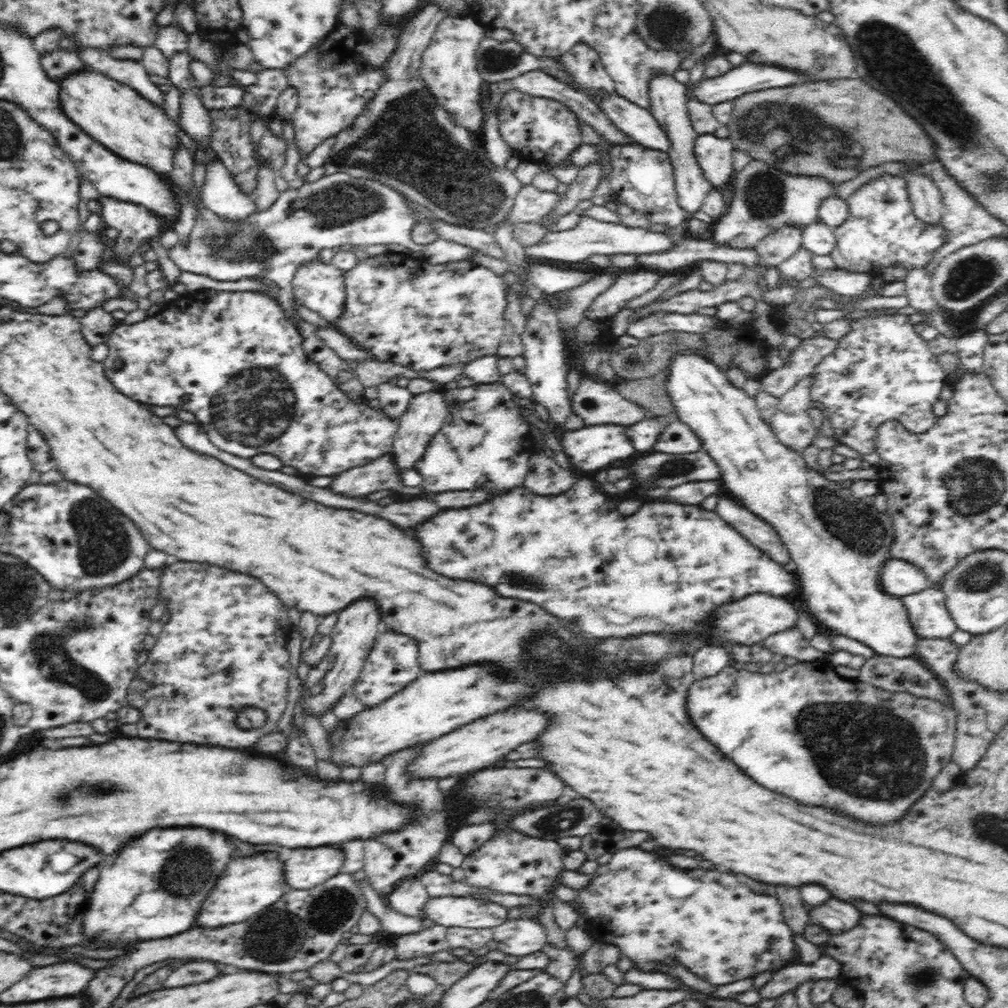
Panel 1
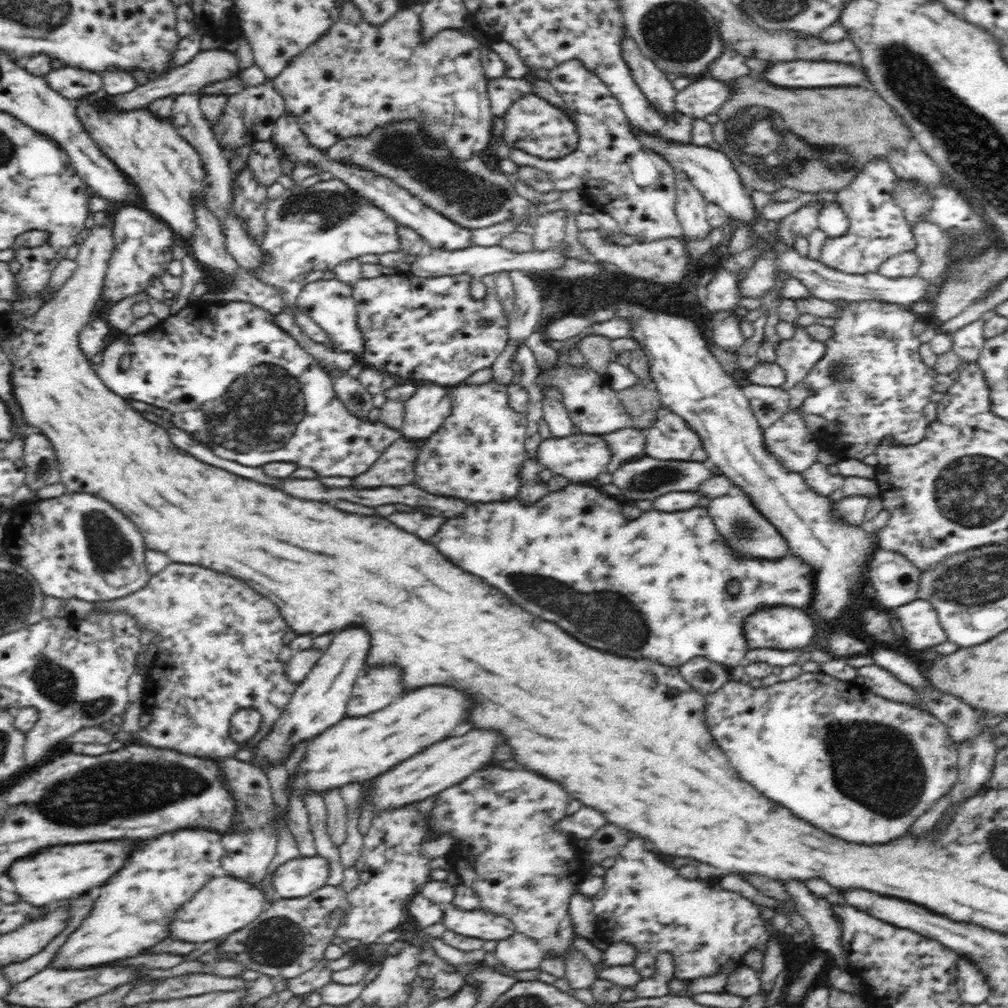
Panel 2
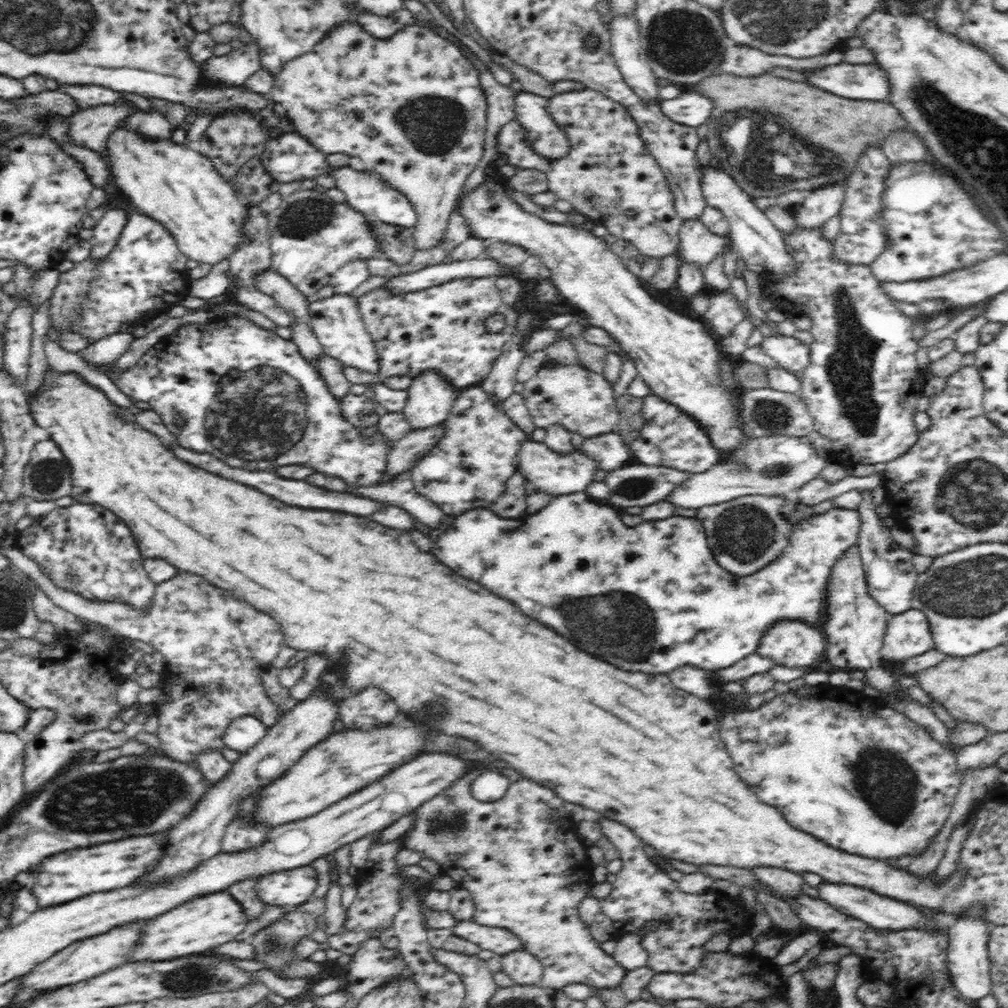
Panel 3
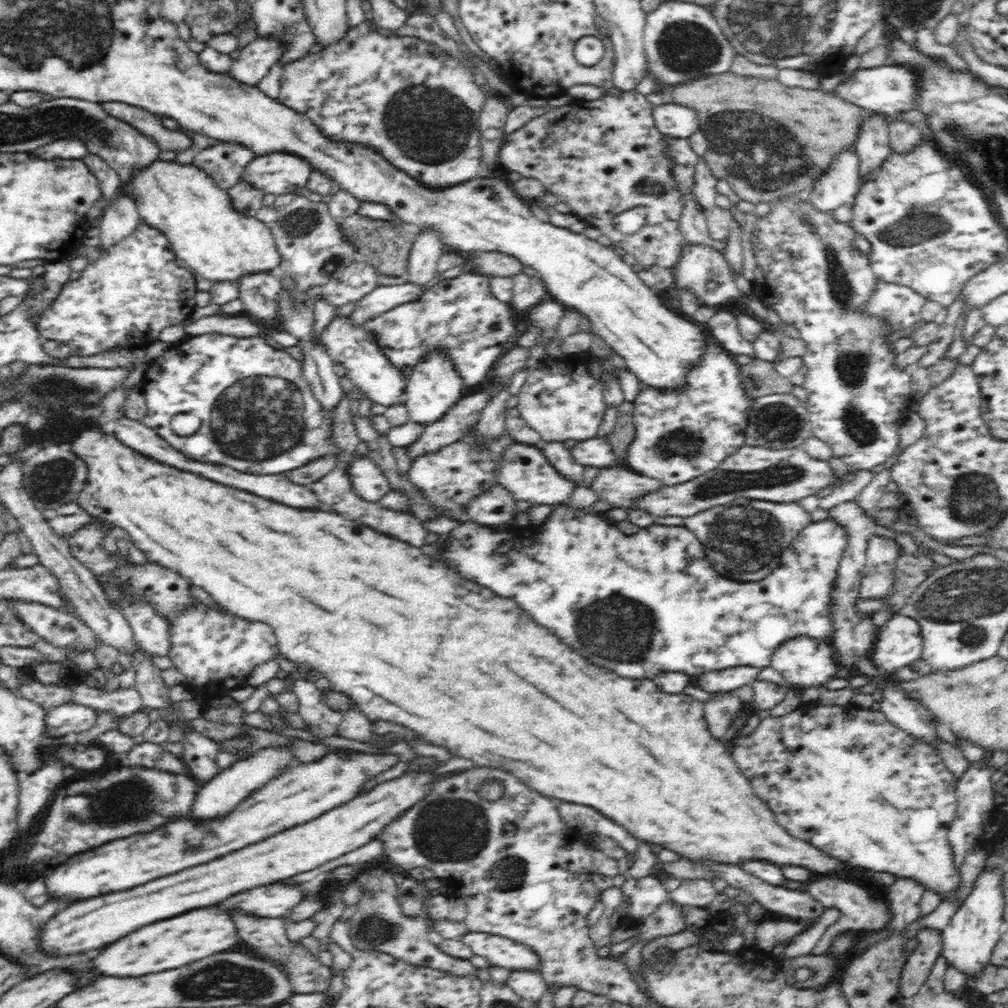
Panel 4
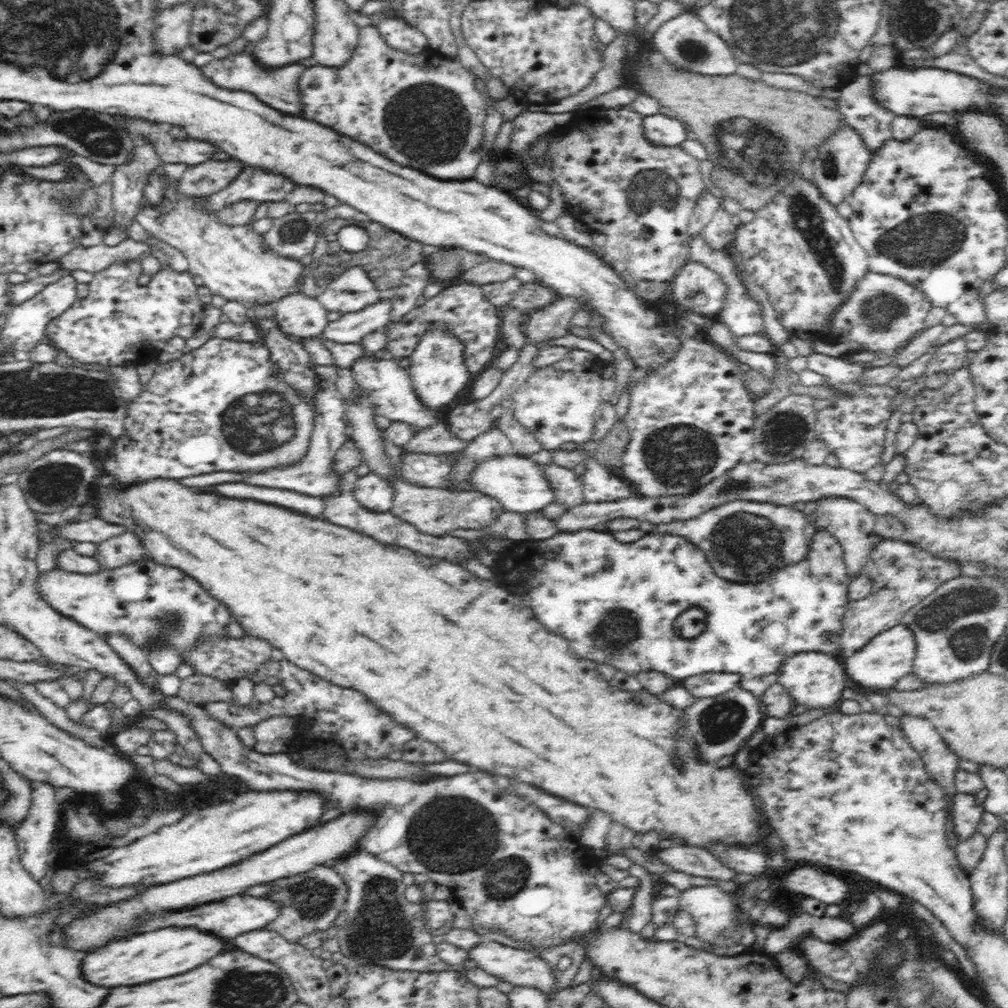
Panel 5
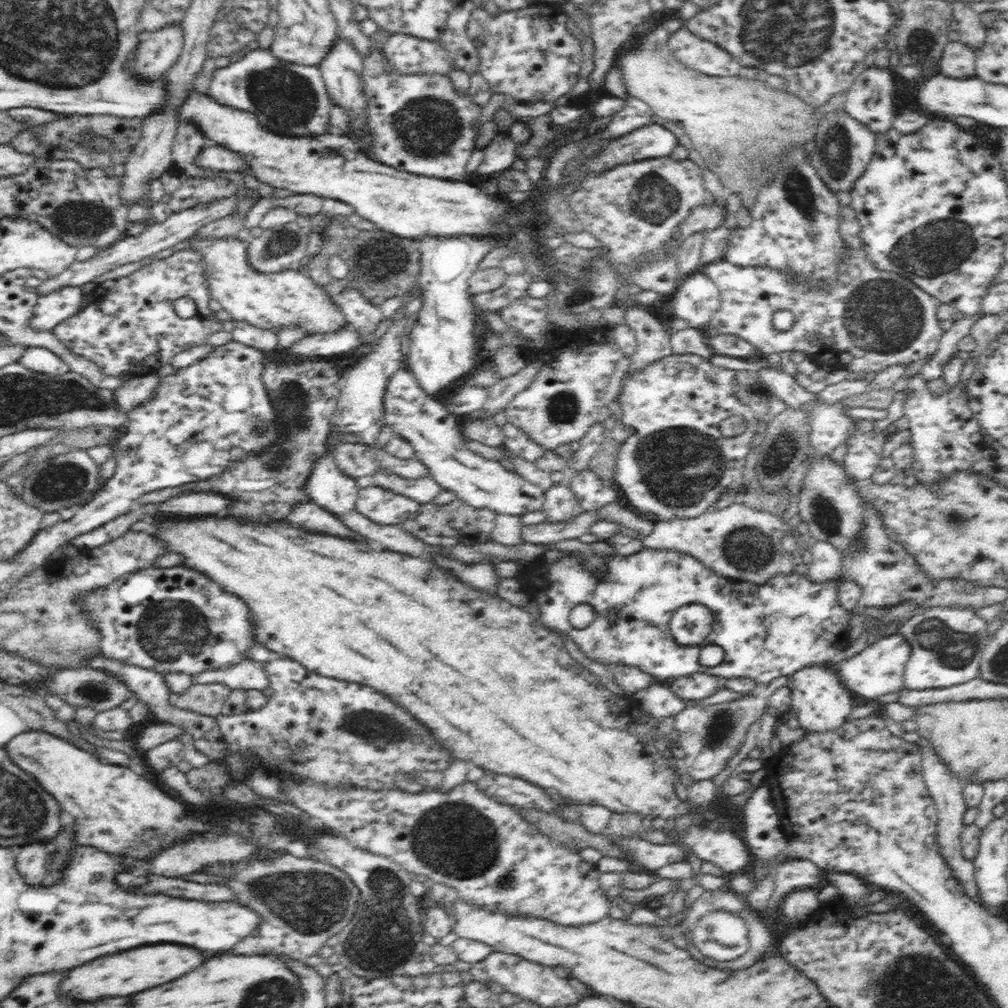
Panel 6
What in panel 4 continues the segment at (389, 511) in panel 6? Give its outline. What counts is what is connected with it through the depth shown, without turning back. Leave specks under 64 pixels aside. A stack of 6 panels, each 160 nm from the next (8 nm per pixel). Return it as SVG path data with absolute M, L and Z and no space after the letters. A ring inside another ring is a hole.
M370 456L352 458L352 464L346 468L356 495L364 501L378 503L392 490L383 470Z

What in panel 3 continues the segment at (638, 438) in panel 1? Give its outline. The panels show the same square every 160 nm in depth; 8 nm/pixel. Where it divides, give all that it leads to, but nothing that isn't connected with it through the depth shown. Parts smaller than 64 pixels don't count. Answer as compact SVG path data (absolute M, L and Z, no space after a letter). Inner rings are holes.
M613 431L584 439L580 448L584 454L598 462L602 470L616 470L630 460L631 447Z

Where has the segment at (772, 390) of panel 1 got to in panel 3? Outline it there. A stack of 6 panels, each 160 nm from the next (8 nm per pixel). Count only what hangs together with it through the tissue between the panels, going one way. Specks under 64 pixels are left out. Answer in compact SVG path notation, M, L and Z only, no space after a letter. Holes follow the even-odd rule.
M772 335L761 342L764 352L771 356L786 371L796 373L804 370L810 360L810 345L786 335Z

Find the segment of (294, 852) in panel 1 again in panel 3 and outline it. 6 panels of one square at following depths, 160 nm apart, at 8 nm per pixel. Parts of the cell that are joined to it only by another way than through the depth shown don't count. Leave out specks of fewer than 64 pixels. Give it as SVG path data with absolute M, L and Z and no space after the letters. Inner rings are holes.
M308 864L262 877L255 891L265 905L295 907L306 903L316 887L317 872Z

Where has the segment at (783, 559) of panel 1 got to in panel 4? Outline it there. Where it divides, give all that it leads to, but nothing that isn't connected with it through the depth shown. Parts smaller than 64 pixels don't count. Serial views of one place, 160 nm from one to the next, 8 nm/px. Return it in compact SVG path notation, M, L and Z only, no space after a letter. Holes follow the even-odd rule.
M738 498L693 516L683 517L682 526L688 528L704 544L712 568L720 575L736 580L756 582L780 566L784 550L806 526L811 524L810 513L797 503L776 503L759 499Z

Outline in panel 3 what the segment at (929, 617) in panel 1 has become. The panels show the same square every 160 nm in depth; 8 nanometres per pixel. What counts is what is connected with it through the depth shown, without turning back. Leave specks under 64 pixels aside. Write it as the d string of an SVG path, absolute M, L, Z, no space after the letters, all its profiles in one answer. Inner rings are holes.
M911 608L894 615L888 622L881 657L897 665L933 648L932 631L926 615L922 610Z

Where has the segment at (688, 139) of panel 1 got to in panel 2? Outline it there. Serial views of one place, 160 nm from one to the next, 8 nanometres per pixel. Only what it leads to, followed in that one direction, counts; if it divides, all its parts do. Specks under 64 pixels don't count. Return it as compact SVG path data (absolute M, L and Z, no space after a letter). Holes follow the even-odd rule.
M631 37L624 38L623 44L622 59L628 63L628 68L632 70L632 79L646 99L664 115L679 114L675 107L677 93L667 74L642 55L638 44ZM676 171L675 212L680 221L685 241L706 238L713 226L707 221L707 201L691 183L684 171Z

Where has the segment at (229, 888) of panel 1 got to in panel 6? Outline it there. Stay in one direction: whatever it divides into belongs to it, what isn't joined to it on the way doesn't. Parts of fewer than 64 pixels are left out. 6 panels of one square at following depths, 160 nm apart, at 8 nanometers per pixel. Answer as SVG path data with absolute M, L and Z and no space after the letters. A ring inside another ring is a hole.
M152 944L152 946L140 946L134 950L126 950L120 954L104 956L94 962L88 962L80 968L74 968L68 972L68 976L62 982L60 994L66 994L72 1000L104 1000L110 996L130 996L136 992L142 992L150 986L160 986L164 982L176 980L184 976L186 972L194 970L204 962L204 954L196 952L190 946L178 946L178 944Z

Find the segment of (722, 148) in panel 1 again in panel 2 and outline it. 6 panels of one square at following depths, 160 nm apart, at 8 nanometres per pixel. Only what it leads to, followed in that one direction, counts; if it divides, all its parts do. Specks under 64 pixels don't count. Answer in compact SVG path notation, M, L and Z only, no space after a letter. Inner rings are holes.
M632 126L632 130L643 146L667 161L675 171L684 171L707 202L717 204L730 219L736 222L749 222L750 224L756 222L756 216L760 214L756 213L750 194L744 191L745 186L739 172L735 169L732 160L724 155L724 152L704 146L682 145L681 142L663 140L649 132L641 132L635 126Z

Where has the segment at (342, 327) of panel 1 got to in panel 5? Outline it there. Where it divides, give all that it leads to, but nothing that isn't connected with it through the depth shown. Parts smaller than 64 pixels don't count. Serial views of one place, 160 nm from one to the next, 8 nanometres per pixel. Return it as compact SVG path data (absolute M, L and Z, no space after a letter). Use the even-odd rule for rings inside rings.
M458 280L446 286L432 299L421 301L420 305L400 318L400 322L387 325L385 333L389 339L385 346L391 358L401 360L409 357L416 348L419 338L432 329L448 329L464 343L464 363L474 376L488 368L498 356L496 342L501 325L500 308L488 303L482 295L479 284Z

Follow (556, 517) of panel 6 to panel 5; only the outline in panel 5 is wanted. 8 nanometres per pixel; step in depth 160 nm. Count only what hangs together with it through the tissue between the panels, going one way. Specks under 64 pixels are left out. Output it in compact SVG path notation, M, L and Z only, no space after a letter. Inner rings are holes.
M553 462L544 467L544 475L554 491L554 501L567 509L585 503L581 476L572 468L564 468Z

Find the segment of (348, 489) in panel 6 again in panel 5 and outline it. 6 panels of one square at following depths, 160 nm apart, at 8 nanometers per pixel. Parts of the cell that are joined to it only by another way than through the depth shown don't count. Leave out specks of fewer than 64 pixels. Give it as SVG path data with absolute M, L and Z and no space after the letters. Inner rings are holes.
M319 377L316 392L314 392L314 411L315 422L309 447L304 458L300 462L286 470L268 470L268 472L258 472L258 474L244 474L248 478L244 478L242 482L248 484L256 484L256 486L268 486L268 488L282 488L282 490L292 490L292 492L300 492L300 494L308 494L308 496L318 496L318 498L326 498L326 496L336 495L339 492L340 477L334 469L332 462L338 449L348 441L346 435L347 422L345 421L345 401L336 390L334 379L326 379Z

